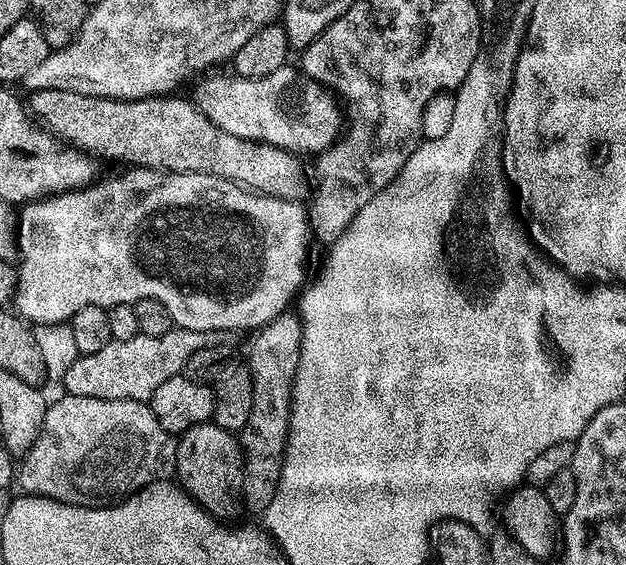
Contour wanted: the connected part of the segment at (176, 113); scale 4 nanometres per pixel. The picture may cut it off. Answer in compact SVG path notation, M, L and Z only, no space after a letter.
M36 90L30 97L30 109L53 134L90 155L132 162L132 167L152 172L212 174L290 202L303 202L306 194L308 197L309 170L303 167L300 155L225 132L190 97L160 96L126 102L123 98L81 96L60 90Z

